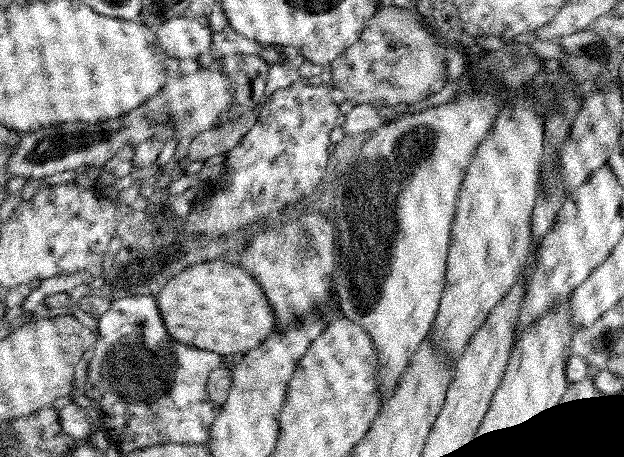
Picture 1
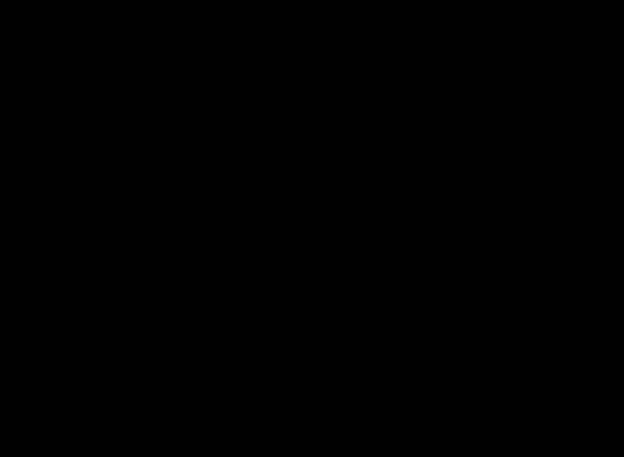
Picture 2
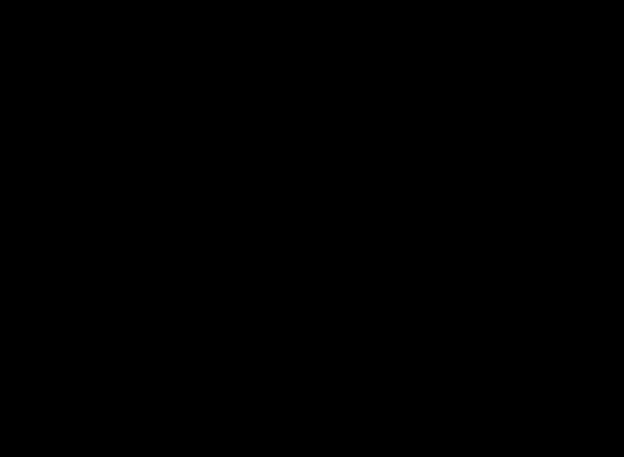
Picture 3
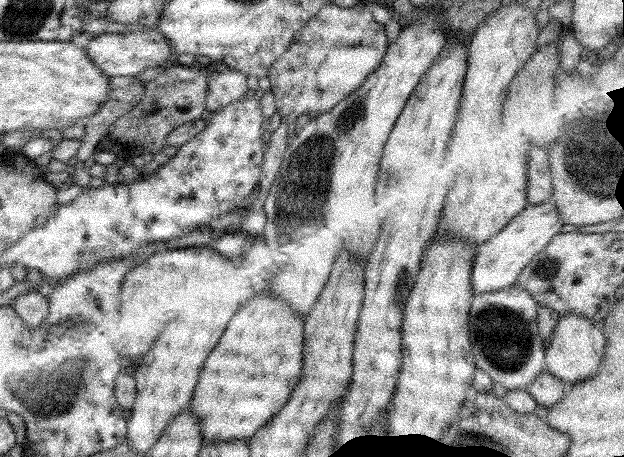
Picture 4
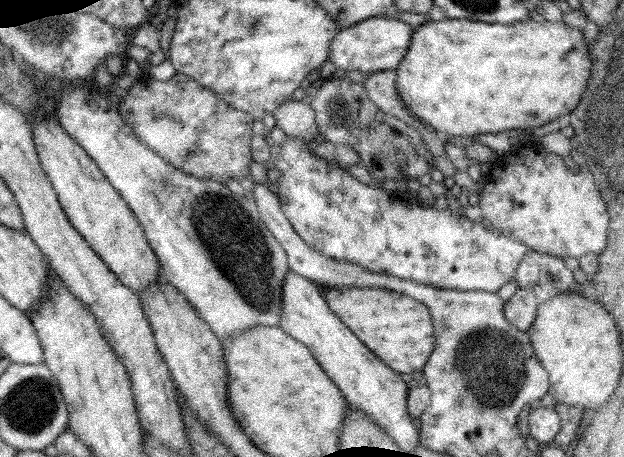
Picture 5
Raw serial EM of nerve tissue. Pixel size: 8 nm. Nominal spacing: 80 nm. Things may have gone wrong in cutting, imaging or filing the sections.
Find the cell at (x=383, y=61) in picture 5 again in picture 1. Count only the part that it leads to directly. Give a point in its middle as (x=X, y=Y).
(x=184, y=38)

